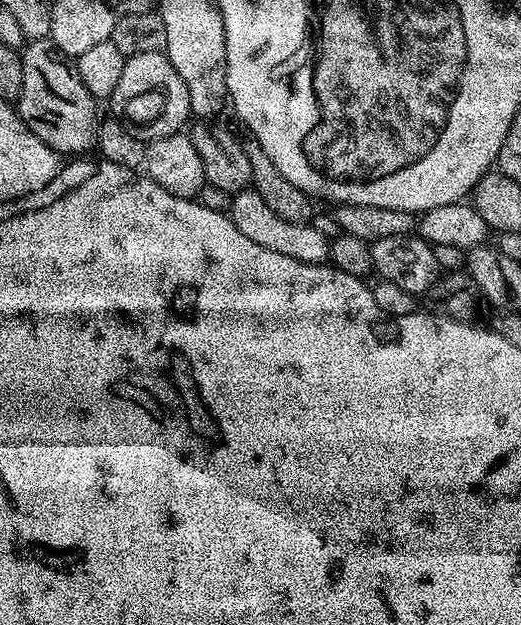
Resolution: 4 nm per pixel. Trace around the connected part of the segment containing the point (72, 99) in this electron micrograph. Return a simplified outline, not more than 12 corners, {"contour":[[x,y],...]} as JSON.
{"contour":[[48,38],[22,51],[20,119],[61,156],[96,145],[97,99]]}

